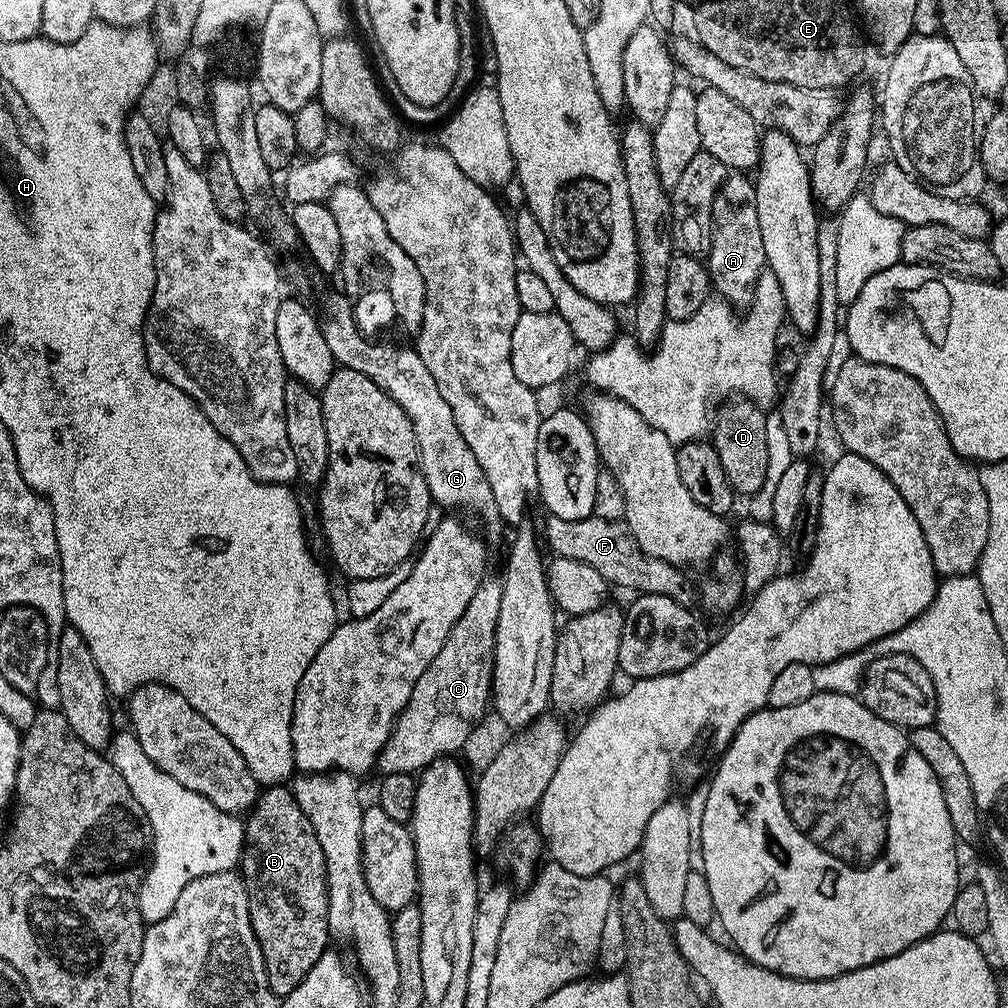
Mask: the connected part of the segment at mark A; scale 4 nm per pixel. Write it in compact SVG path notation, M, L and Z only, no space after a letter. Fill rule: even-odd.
M733 171L726 176L713 202L712 236L706 255L708 276L715 295L736 310L748 307L754 298L758 278L766 270L767 258L755 204L755 188L751 175Z

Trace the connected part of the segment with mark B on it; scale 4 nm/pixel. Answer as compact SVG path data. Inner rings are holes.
M268 786L257 795L255 804L252 805L246 816L244 826L244 851L240 853L238 871L244 877L246 894L248 895L248 909L250 910L250 926L258 938L258 946L262 950L262 958L266 966L266 978L268 985L277 998L288 996L310 974L310 966L322 958L322 954L329 951L330 933L328 930L328 879L326 878L326 862L322 854L322 846L318 846L318 834L314 834L314 826L306 814L302 814L302 806L298 806L295 796L292 794L291 787L288 786Z

